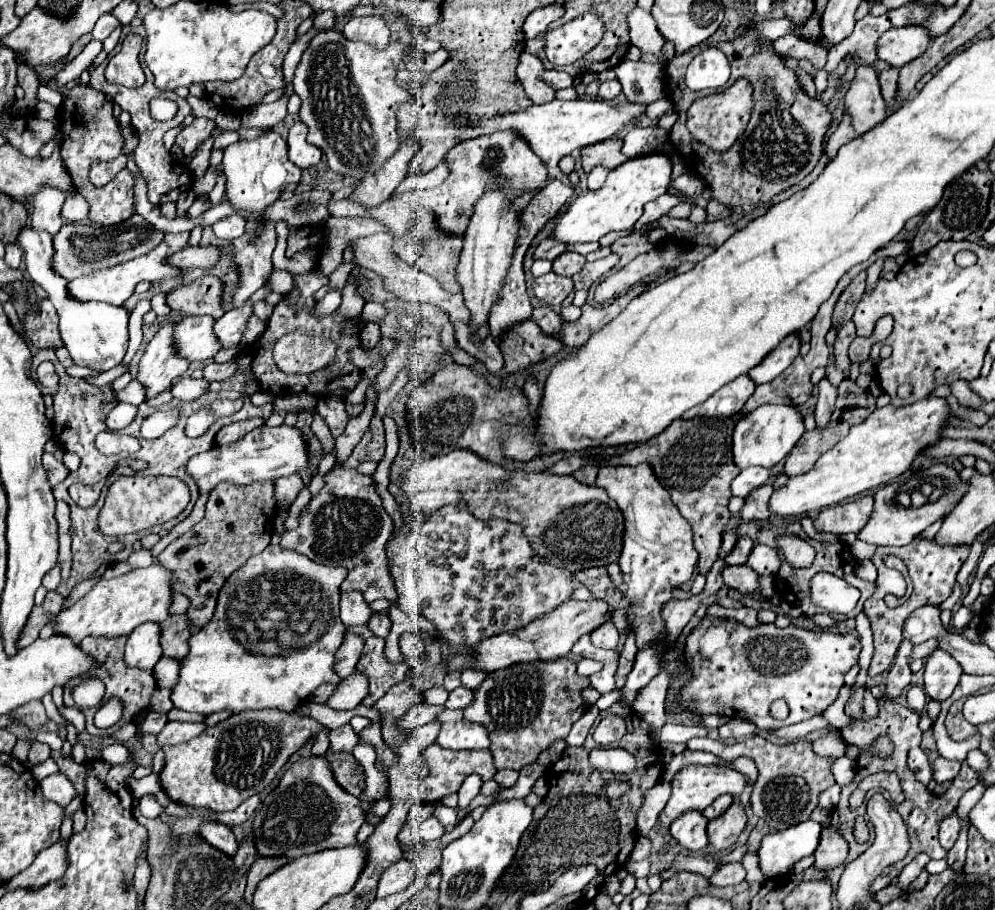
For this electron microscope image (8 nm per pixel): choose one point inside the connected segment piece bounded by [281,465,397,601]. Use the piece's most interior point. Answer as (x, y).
(345, 524)

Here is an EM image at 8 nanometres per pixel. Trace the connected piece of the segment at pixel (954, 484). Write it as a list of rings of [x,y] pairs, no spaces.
[[[933,465],[931,469],[927,469],[927,475],[935,475],[941,477],[945,483],[945,493],[935,501],[935,503],[925,503],[919,509],[913,507],[901,507],[897,503],[897,483],[889,483],[881,489],[877,489],[877,493],[873,495],[875,499],[875,509],[871,513],[871,519],[867,521],[867,525],[857,533],[857,539],[871,543],[871,545],[895,545],[895,547],[903,547],[907,543],[911,543],[919,533],[923,533],[931,523],[935,523],[937,519],[941,519],[943,515],[951,513],[953,505],[963,497],[963,491],[967,491],[967,483],[959,483],[957,471],[947,467],[947,465]]]

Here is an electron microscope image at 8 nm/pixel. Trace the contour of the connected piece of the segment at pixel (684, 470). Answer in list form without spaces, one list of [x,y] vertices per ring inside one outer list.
[[[717,419],[717,421],[675,421],[663,435],[657,435],[655,439],[649,439],[643,445],[637,445],[635,449],[615,455],[607,459],[607,465],[639,465],[649,463],[659,483],[669,491],[671,501],[677,505],[681,515],[689,521],[693,527],[693,539],[695,549],[699,553],[699,571],[705,575],[711,565],[715,563],[721,547],[721,535],[731,519],[731,513],[727,509],[729,505],[729,485],[731,479],[739,473],[739,469],[733,463],[731,453],[731,433],[733,433],[735,421],[733,419]]]

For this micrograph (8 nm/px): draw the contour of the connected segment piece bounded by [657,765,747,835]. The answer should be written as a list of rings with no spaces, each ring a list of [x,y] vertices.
[[[689,765],[683,767],[673,779],[671,779],[671,799],[665,805],[665,809],[661,811],[659,819],[657,819],[657,831],[661,835],[667,833],[667,827],[673,823],[673,819],[677,819],[681,813],[689,811],[689,809],[699,809],[703,811],[705,807],[709,807],[719,795],[723,793],[731,793],[731,795],[739,795],[747,785],[745,775],[741,775],[739,771],[731,769],[731,767],[717,767],[717,765]]]

